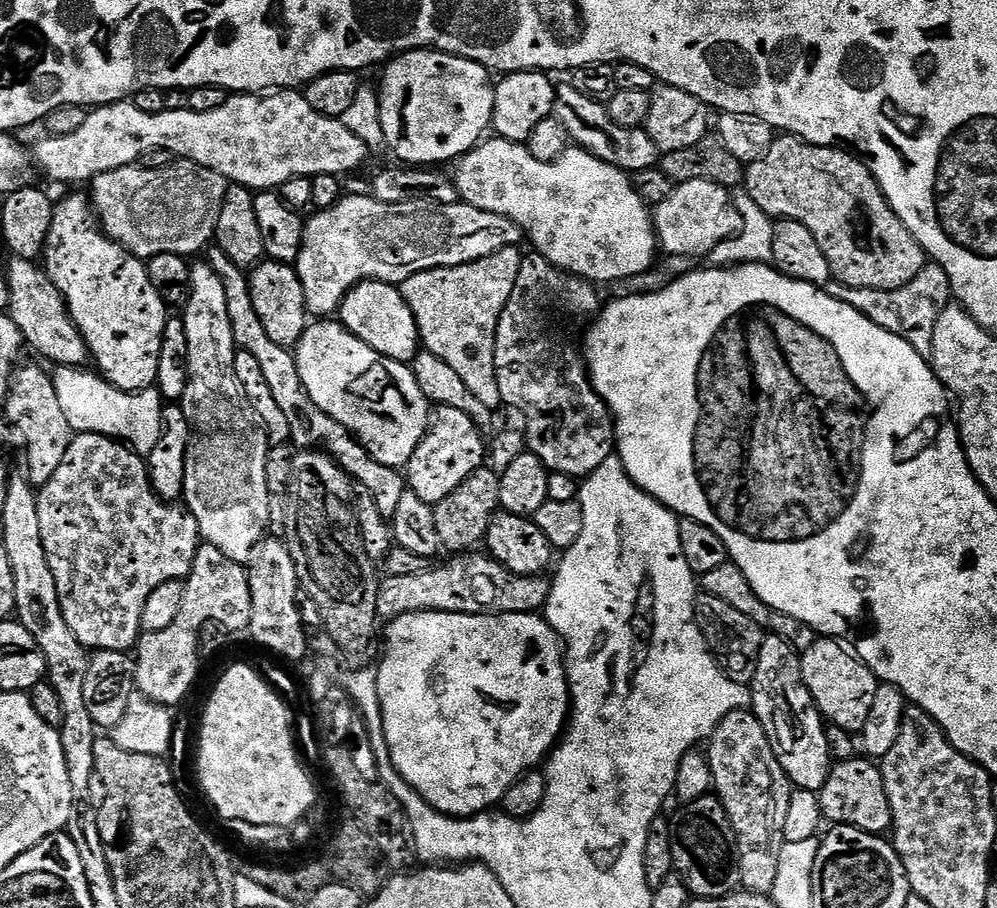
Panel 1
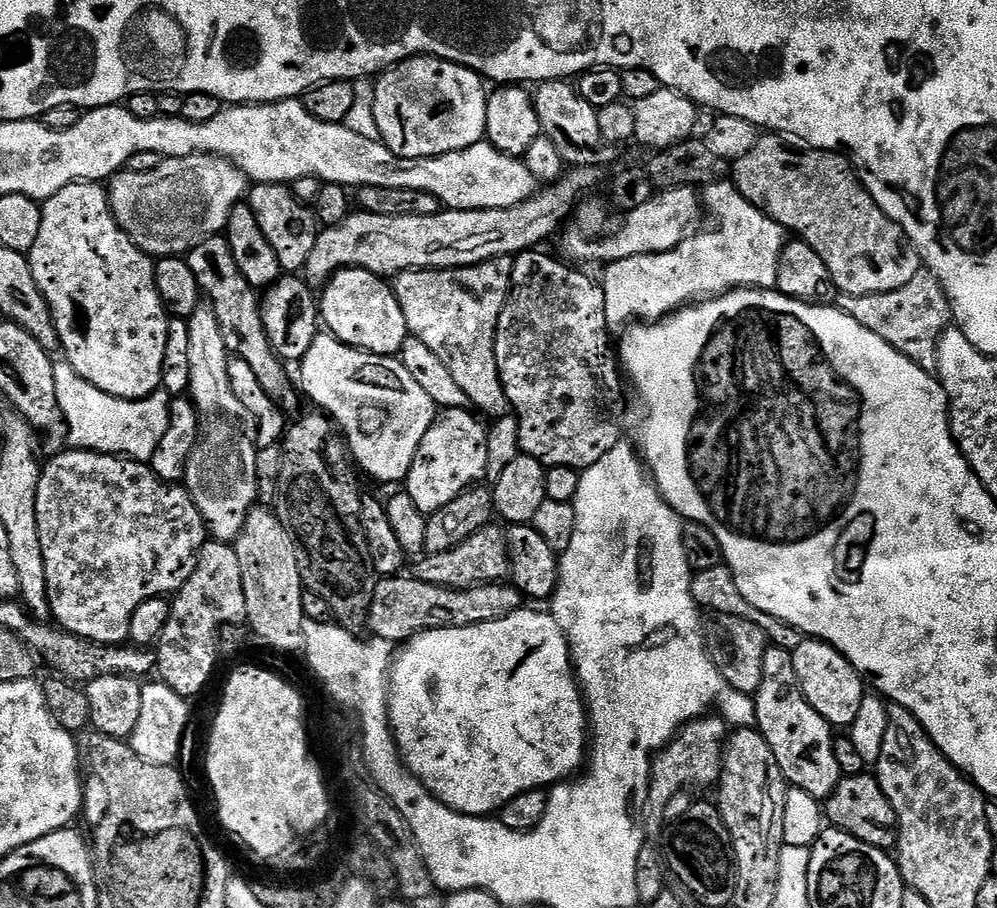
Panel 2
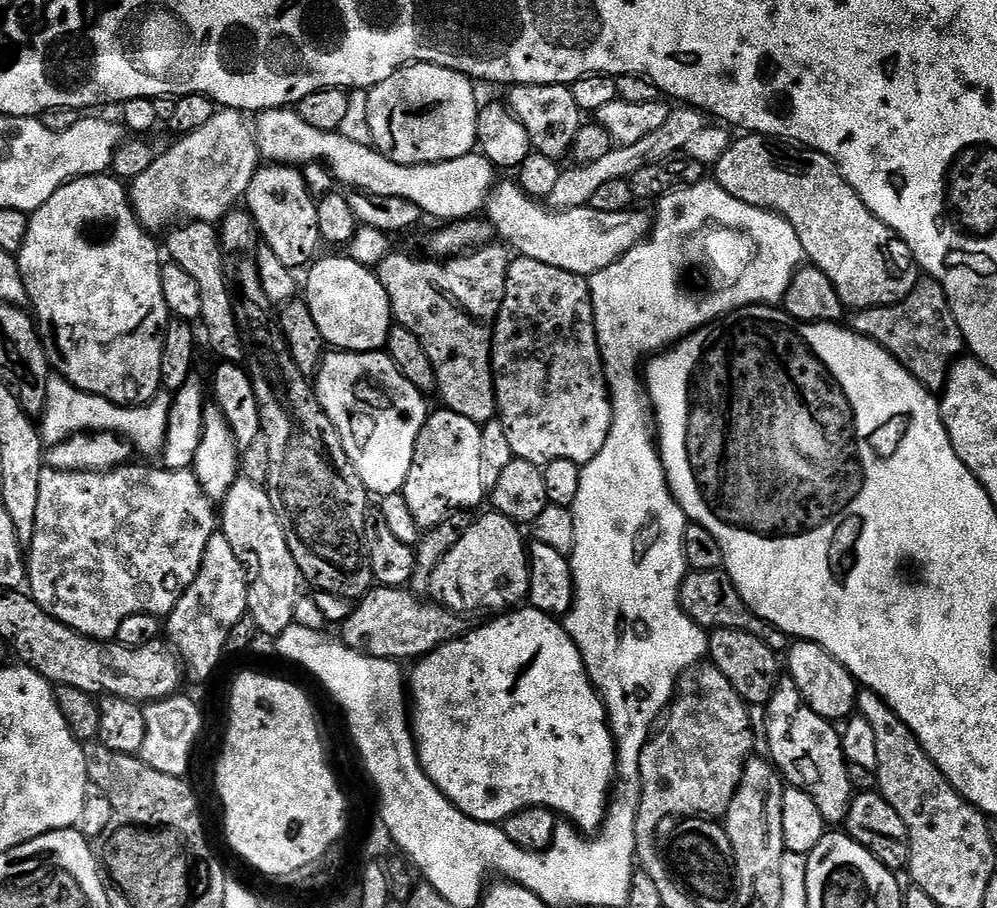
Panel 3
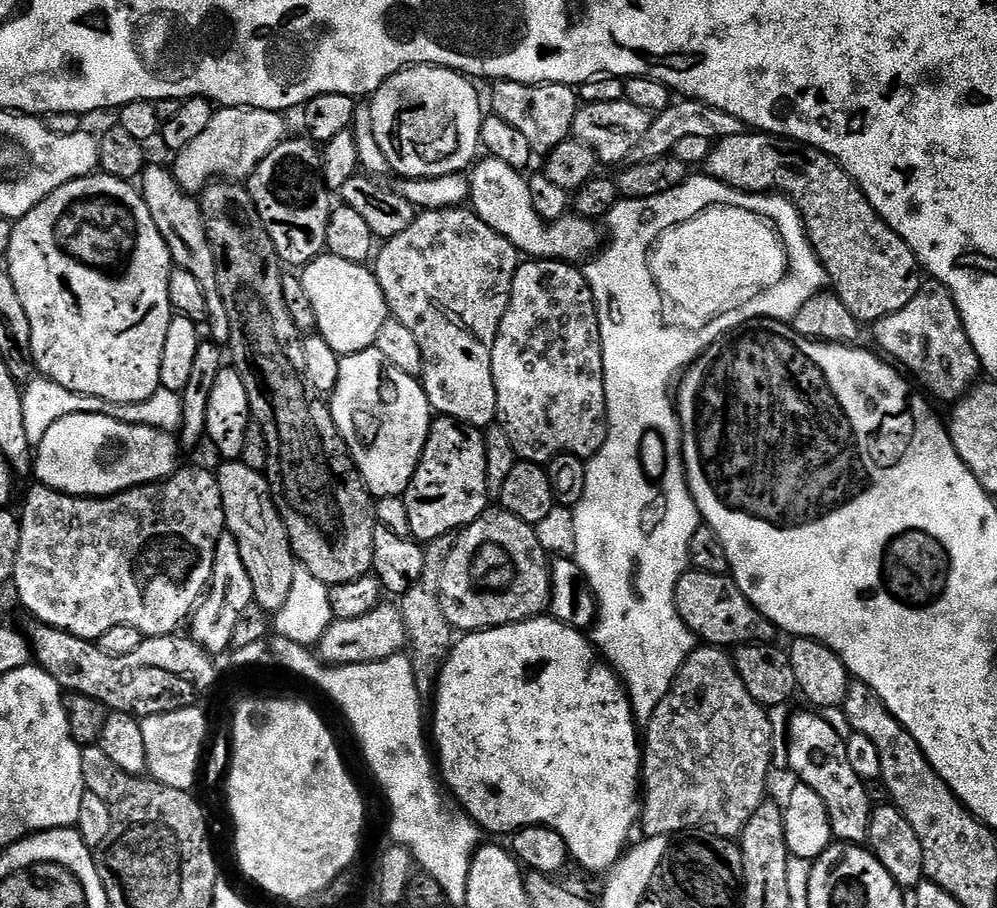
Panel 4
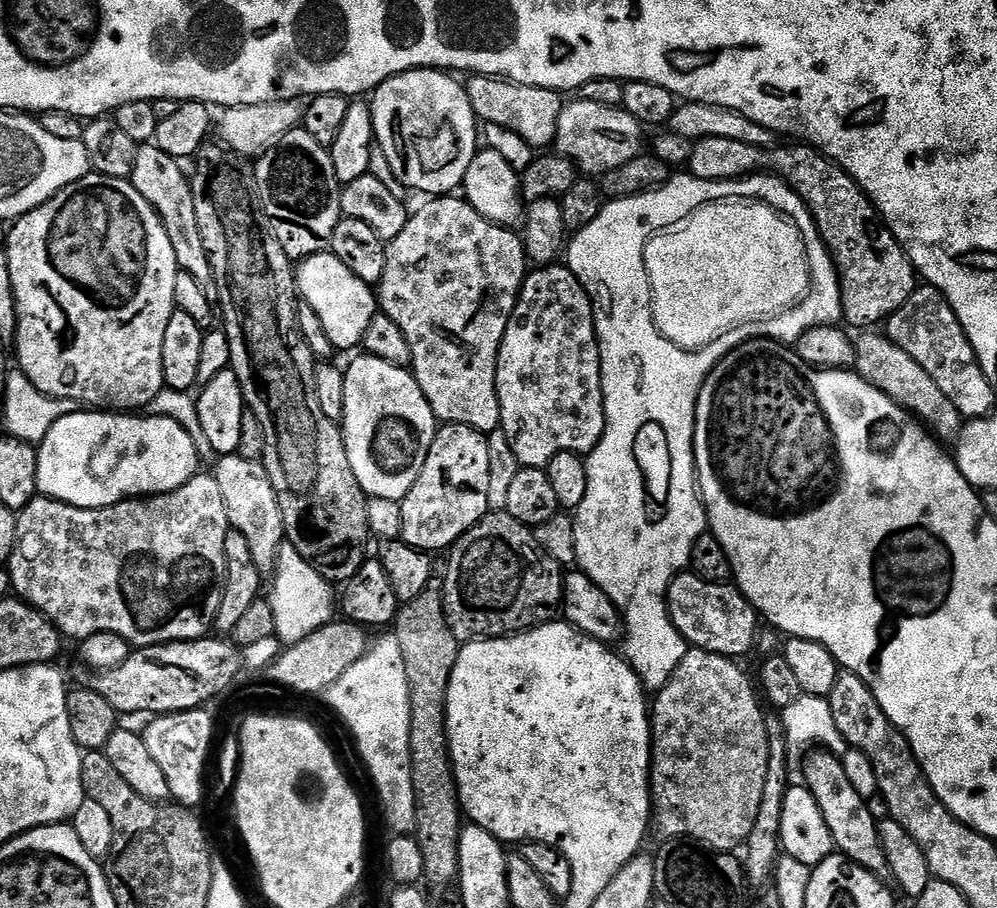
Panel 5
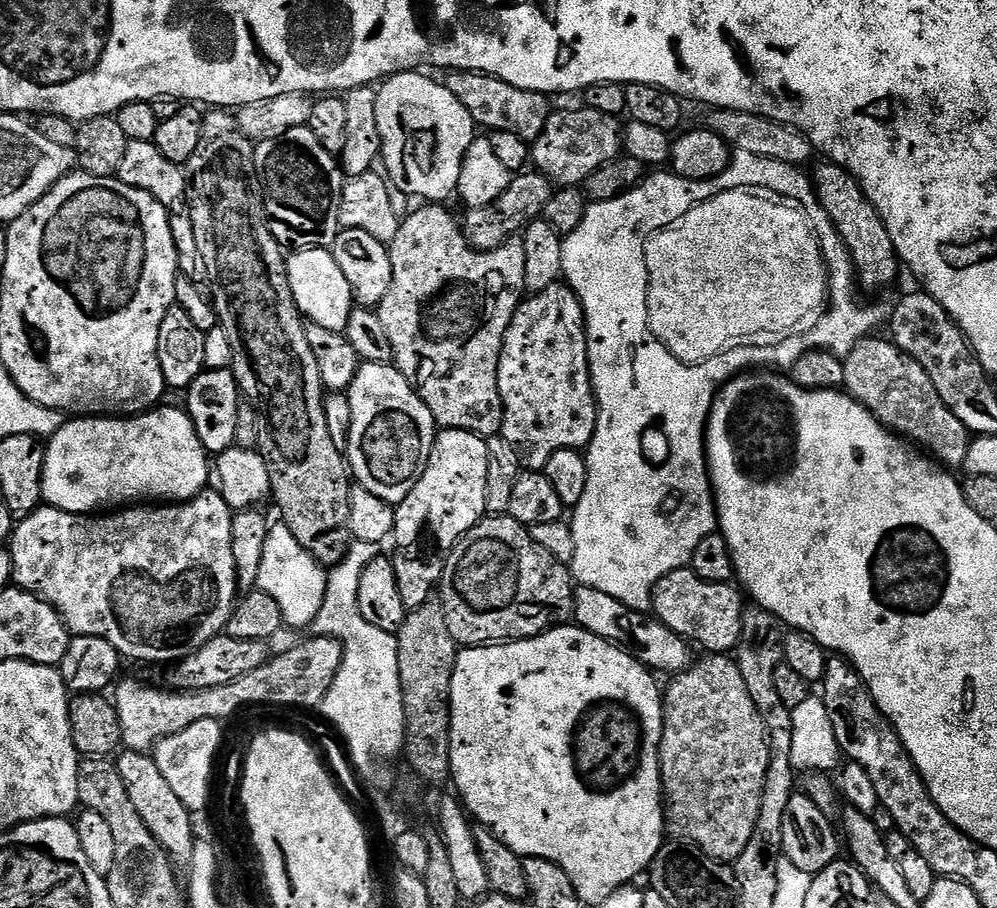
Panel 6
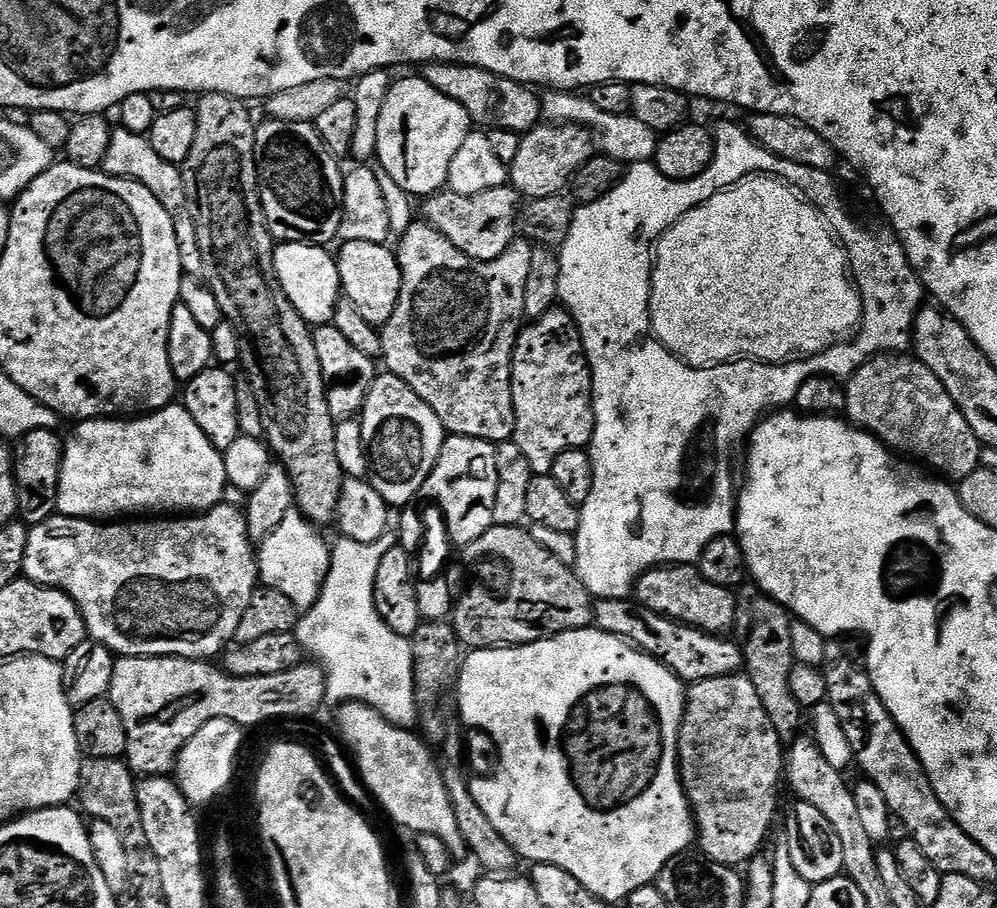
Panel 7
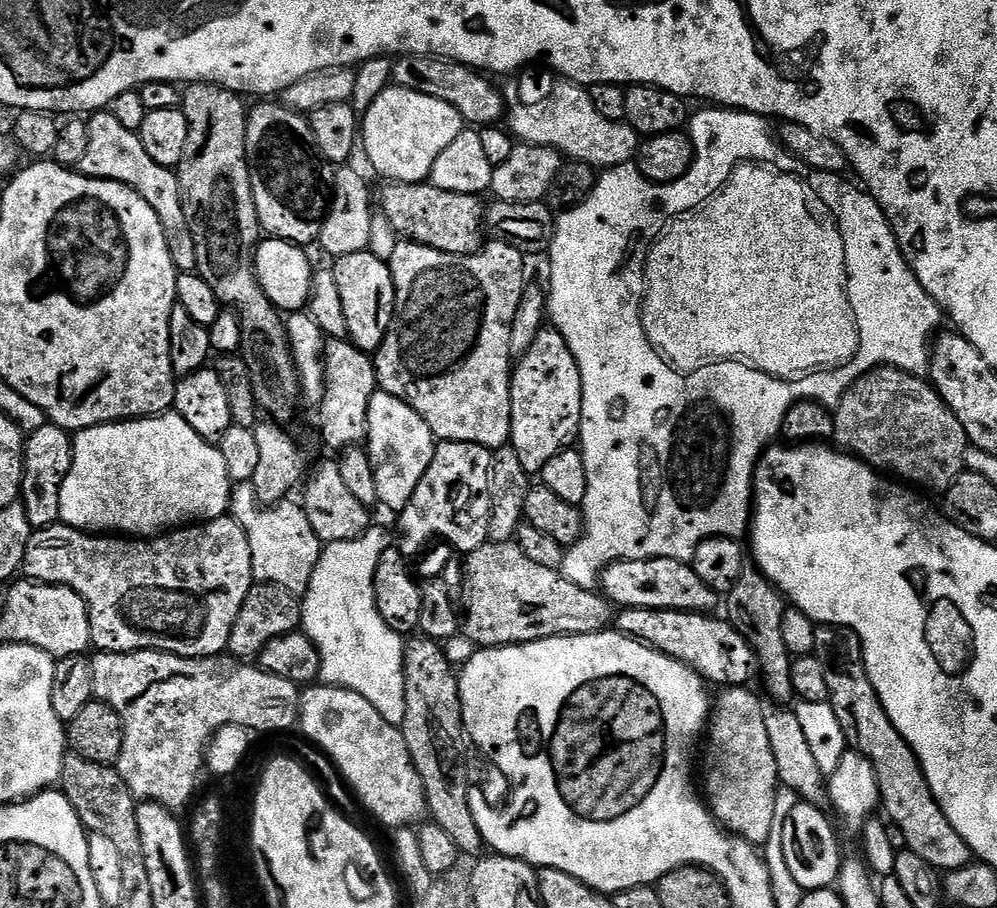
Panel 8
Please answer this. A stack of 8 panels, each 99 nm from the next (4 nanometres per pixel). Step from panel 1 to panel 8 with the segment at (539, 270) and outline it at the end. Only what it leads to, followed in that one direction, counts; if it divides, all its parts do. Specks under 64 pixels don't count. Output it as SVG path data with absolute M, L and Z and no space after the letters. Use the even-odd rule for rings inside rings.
M551 326L541 328L538 338L534 338L530 350L519 357L512 374L512 438L510 447L518 454L518 462L522 462L525 472L539 474L554 458L554 454L571 448L577 443L582 422L582 374L578 370L578 362L574 354L570 354L570 346L566 346L566 338Z

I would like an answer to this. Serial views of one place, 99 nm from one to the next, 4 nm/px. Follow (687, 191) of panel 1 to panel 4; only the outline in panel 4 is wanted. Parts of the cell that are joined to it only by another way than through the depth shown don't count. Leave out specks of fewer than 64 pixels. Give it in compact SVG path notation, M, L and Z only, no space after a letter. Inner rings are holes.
M491 158L482 160L470 172L470 208L486 226L509 239L519 253L538 260L580 262L591 257L601 247L600 232L593 221L584 220L575 214L565 214L560 220L551 222L544 220L534 210L527 179L517 168Z

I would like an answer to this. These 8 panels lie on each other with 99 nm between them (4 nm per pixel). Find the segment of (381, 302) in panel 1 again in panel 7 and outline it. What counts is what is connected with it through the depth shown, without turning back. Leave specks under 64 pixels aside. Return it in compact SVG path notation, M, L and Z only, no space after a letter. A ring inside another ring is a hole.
M280 242L275 245L272 253L272 272L280 291L309 326L329 323L335 317L336 306L342 299L336 258L328 251L327 247L318 244Z

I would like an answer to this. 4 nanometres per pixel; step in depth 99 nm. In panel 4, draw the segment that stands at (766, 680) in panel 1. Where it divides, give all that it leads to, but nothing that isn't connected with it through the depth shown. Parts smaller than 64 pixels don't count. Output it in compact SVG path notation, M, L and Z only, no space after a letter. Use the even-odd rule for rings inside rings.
M807 711L798 713L788 724L788 764L797 776L795 779L814 790L814 794L826 802L833 837L846 844L863 845L868 840L874 807L873 801L868 801L865 781L860 780L850 767L850 762L846 762L845 737L836 733L830 721L820 717L823 715Z

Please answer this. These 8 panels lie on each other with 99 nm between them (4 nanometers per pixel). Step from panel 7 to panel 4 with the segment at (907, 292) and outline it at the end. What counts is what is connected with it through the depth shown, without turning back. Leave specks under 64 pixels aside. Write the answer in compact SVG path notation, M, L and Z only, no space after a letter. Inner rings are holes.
M707 174L689 175L684 183L674 186L674 190L666 190L666 194L658 194L654 198L617 200L606 217L608 228L612 231L612 241L609 244L607 241L583 265L584 277L594 294L602 338L608 433L604 445L587 461L586 494L582 494L574 509L574 534L578 537L574 559L596 595L596 622L590 629L590 639L597 653L619 676L632 704L632 715L640 722L647 722L654 714L658 702L666 698L678 670L698 644L697 637L685 626L676 609L676 587L682 574L689 571L690 538L694 538L694 530L702 527L702 517L696 509L692 491L688 489L688 477L684 471L682 433L678 408L674 403L674 385L681 373L715 340L725 336L734 327L734 319L727 315L724 320L716 320L711 327L694 334L664 328L664 324L660 324L660 312L656 312L656 308L660 308L660 300L656 300L652 276L648 276L648 268L644 268L644 248L648 248L648 240L652 240L652 236L656 236L661 228L668 228L675 221L683 221L685 217L692 216L696 208L712 204L712 200L728 201L728 204L743 205L744 208L755 206L756 211L763 212L765 216L773 216L789 244L793 277L780 284L775 291L768 292L767 296L748 304L743 317L745 321L779 317L780 308L788 308L789 313L796 312L826 284L824 267L808 240L800 211L791 202L779 194L739 192Z

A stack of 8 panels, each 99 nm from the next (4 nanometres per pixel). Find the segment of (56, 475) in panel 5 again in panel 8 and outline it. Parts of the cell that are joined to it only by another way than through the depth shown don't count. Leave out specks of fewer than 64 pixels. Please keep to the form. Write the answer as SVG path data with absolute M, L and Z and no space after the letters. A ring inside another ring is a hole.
M169 410L163 416L99 424L75 433L70 474L62 486L60 520L81 532L155 538L169 530L229 515L233 487L219 447L203 440L175 410Z

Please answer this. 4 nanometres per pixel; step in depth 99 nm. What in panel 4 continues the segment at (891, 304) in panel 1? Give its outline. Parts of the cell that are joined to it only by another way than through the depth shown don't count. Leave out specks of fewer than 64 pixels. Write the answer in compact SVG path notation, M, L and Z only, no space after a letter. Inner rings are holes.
M925 279L914 298L910 298L902 310L886 314L886 318L875 321L871 328L876 339L875 347L905 373L913 372L917 382L925 388L923 391L933 392L940 400L960 400L977 383L976 375L981 375L980 359L966 334L958 306L942 282Z

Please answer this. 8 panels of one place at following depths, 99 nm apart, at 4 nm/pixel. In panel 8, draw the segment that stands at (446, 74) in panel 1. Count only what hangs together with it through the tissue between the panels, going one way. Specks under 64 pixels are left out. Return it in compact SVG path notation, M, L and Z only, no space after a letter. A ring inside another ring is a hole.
M389 86L362 114L362 152L368 155L372 168L380 176L385 176L385 181L398 184L423 184L432 175L434 162L438 162L438 154L458 138L458 134L465 131L466 122L446 102L438 102L438 98L430 98L430 94L418 94L409 88Z

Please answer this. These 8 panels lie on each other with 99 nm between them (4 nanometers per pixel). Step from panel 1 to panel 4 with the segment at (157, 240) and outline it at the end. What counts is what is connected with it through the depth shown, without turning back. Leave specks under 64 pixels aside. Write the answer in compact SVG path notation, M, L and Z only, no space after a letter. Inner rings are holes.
M226 108L213 111L210 126L199 138L194 138L190 146L175 153L176 164L171 165L172 175L189 194L203 193L209 183L217 178L233 182L244 182L252 175L252 171L285 139L285 117L278 112L261 108Z

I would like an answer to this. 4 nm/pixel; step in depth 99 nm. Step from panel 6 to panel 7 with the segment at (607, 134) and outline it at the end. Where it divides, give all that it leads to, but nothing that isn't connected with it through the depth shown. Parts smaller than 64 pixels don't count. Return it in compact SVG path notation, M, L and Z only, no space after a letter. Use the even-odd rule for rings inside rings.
M544 122L521 135L518 155L514 157L512 164L507 165L508 179L511 187L515 188L521 197L527 198L528 200L559 196L571 185L572 176L576 171L582 166L586 166L586 162L592 159L593 155L594 137L587 128L578 124L554 125Z

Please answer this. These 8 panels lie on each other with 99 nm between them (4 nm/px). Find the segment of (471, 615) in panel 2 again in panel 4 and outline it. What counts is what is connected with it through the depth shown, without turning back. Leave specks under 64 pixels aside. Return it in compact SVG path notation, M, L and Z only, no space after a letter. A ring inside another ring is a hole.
M381 602L370 614L362 618L334 619L322 634L318 645L318 655L325 664L373 664L391 656L399 656L405 651L408 643L408 631L399 607L392 602Z

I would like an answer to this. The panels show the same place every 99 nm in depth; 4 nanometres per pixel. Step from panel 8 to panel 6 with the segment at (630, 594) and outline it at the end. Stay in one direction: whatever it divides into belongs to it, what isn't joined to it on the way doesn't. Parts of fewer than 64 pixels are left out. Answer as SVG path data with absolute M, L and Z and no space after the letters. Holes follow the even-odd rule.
M691 567L679 568L666 574L666 578L654 586L652 612L674 634L684 637L693 645L701 644L705 653L728 654L740 641L742 614L746 607L741 589L732 587L731 583L706 582L698 578Z

